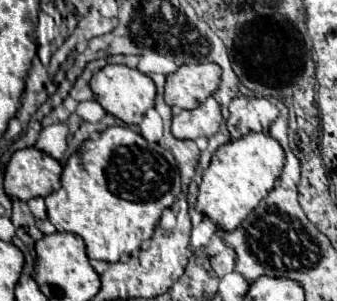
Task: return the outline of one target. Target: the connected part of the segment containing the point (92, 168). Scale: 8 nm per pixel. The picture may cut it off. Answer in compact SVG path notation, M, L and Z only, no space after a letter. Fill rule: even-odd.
M107 127L97 139L87 139L81 149L67 159L61 173L61 189L51 193L47 203L49 221L57 231L71 231L83 237L87 243L89 259L101 259L115 263L123 253L133 253L141 247L143 239L149 239L161 219L161 211L171 207L181 193L181 177L175 157L167 149L151 149L151 145L129 127Z

